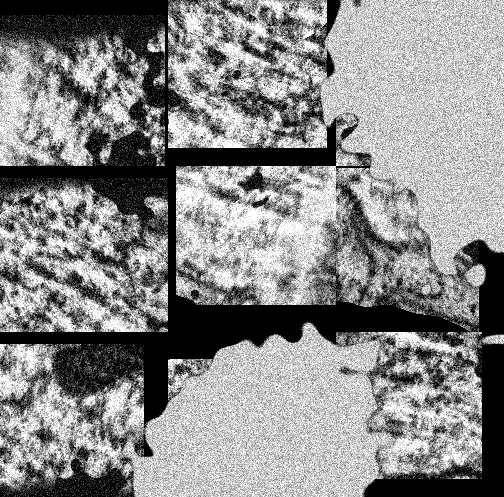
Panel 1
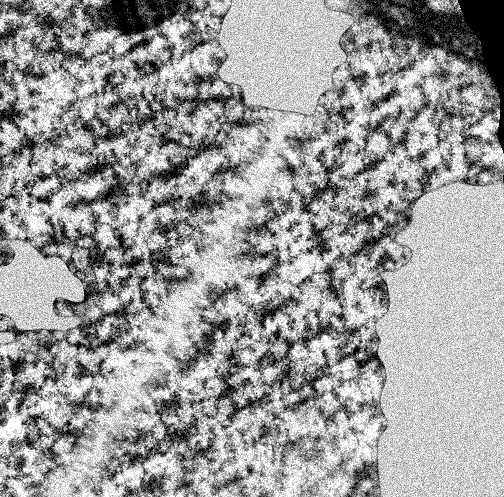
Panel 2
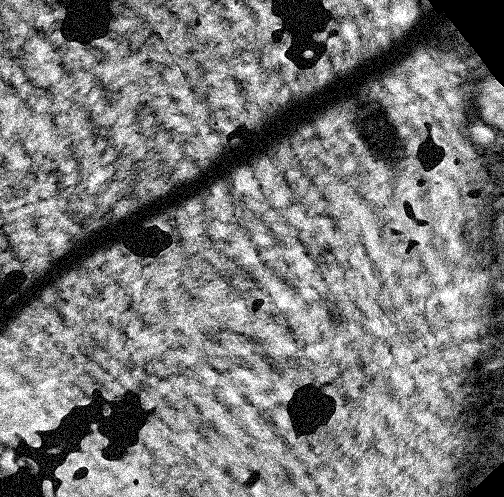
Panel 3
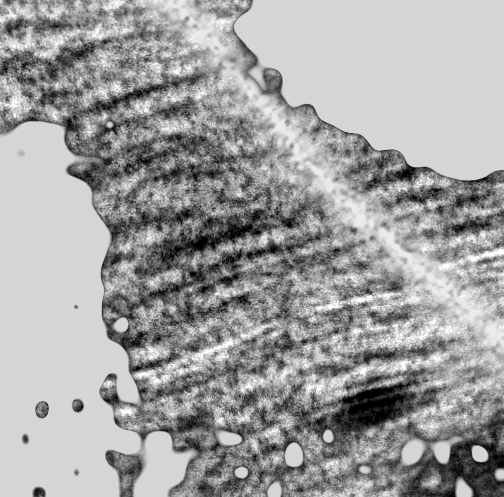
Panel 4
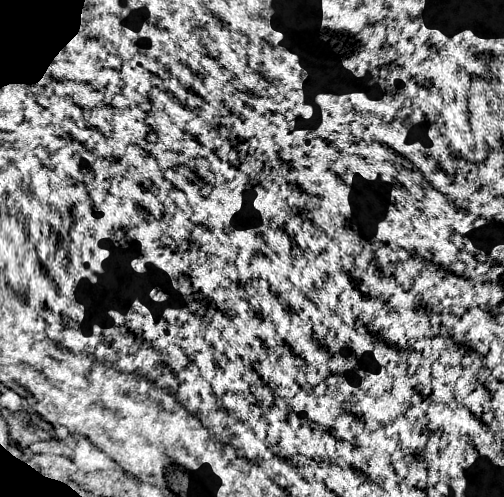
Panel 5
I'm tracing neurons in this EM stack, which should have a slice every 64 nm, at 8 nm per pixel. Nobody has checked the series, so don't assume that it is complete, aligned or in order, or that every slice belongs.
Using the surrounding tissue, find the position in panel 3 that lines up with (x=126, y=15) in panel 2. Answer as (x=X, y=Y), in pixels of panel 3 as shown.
(x=362, y=107)

